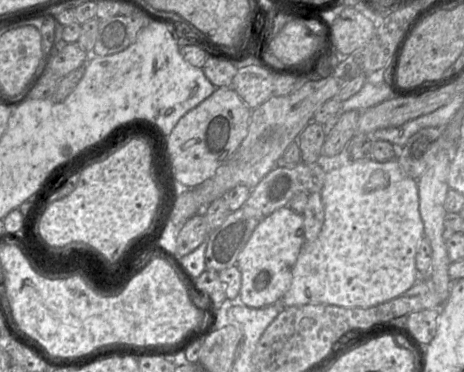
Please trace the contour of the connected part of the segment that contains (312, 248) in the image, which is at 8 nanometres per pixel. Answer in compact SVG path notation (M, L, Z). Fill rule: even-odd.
M397 158L387 162L374 159L357 160L326 173L325 182L320 192L324 206L324 223L316 240L306 242L302 246L297 261L292 269L292 281L289 290L281 299L284 307L302 305L336 305L346 308L369 308L390 301L410 289L418 280L416 269L416 253L421 239L424 237L424 224L419 212L419 196L417 180L405 175Z

